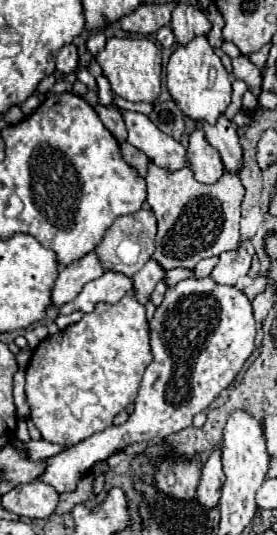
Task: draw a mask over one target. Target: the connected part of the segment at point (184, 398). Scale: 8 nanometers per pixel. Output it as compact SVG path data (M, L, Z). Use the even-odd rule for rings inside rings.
M189 278L165 292L151 320L153 362L143 374L135 400L135 410L121 426L109 426L87 440L65 448L45 460L45 470L37 478L51 484L59 494L73 492L83 476L97 462L125 450L137 442L157 442L193 424L193 416L207 410L209 404L235 380L243 362L255 350L257 326L251 302L233 286L215 284L211 278Z

